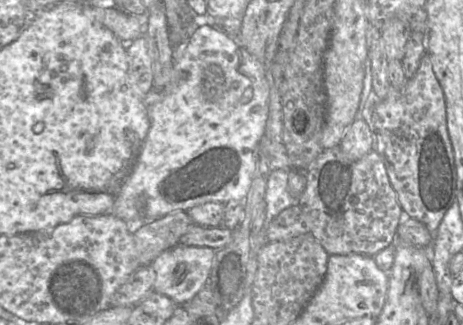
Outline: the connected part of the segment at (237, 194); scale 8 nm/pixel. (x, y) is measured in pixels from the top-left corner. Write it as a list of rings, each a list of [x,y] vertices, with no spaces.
[[[199,24],[194,30],[186,45],[173,47],[173,68],[171,79],[162,91],[152,91],[148,98],[149,130],[145,141],[137,155],[132,169],[121,185],[115,198],[111,213],[127,222],[133,228],[140,228],[146,223],[157,220],[169,213],[188,211],[194,206],[206,202],[243,202],[248,194],[252,177],[258,160],[259,144],[262,140],[269,115],[271,82],[266,67],[253,57],[233,37],[218,27]]]

